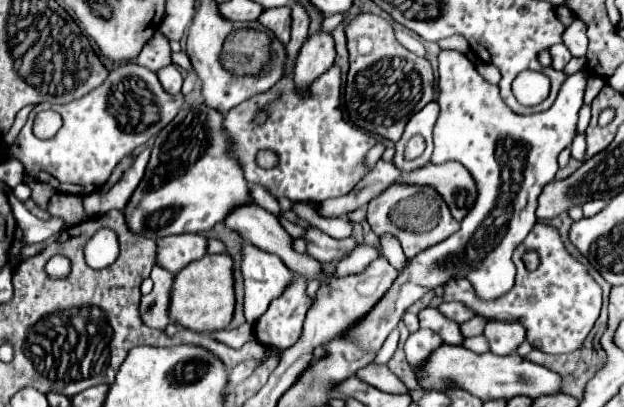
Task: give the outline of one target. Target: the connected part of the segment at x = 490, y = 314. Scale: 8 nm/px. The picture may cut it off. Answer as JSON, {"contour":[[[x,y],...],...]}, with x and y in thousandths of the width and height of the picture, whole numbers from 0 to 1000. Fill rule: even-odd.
{"contour":[[[861,543],[861,553],[851,563],[851,572],[841,582],[835,602],[825,607],[822,646],[829,656],[829,686],[822,710],[780,744],[761,730],[758,705],[742,686],[723,686],[710,700],[710,740],[736,740],[745,754],[752,754],[761,774],[780,784],[780,789],[829,789],[845,813],[845,843],[870,867],[915,867],[928,857],[954,799],[960,764],[963,764],[963,705],[957,690],[944,676],[941,656],[928,646],[899,592],[896,568],[870,543]],[[848,612],[864,617],[867,651],[861,666],[848,671],[838,656],[835,627]]]}

